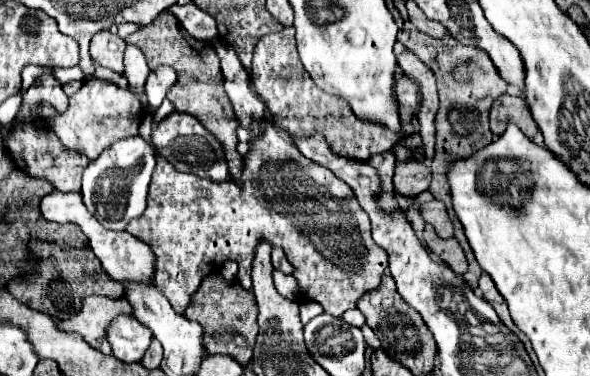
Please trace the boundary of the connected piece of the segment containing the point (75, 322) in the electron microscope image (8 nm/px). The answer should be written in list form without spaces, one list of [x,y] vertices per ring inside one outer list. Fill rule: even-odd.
[[[89,295],[83,301],[81,313],[73,315],[67,321],[59,321],[59,327],[63,331],[79,333],[91,347],[99,349],[105,355],[111,355],[111,345],[107,343],[107,327],[119,315],[133,315],[133,307],[125,297],[111,299]]]

